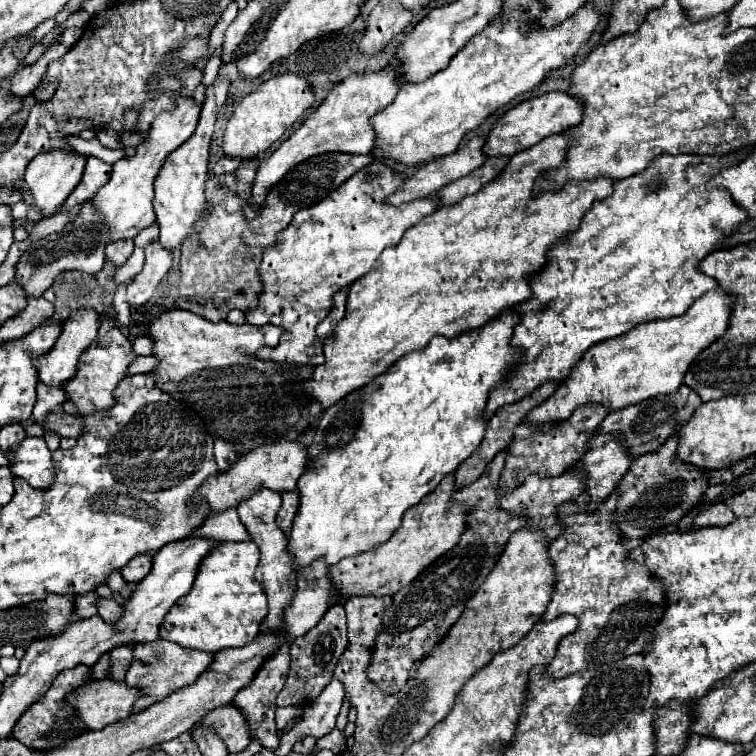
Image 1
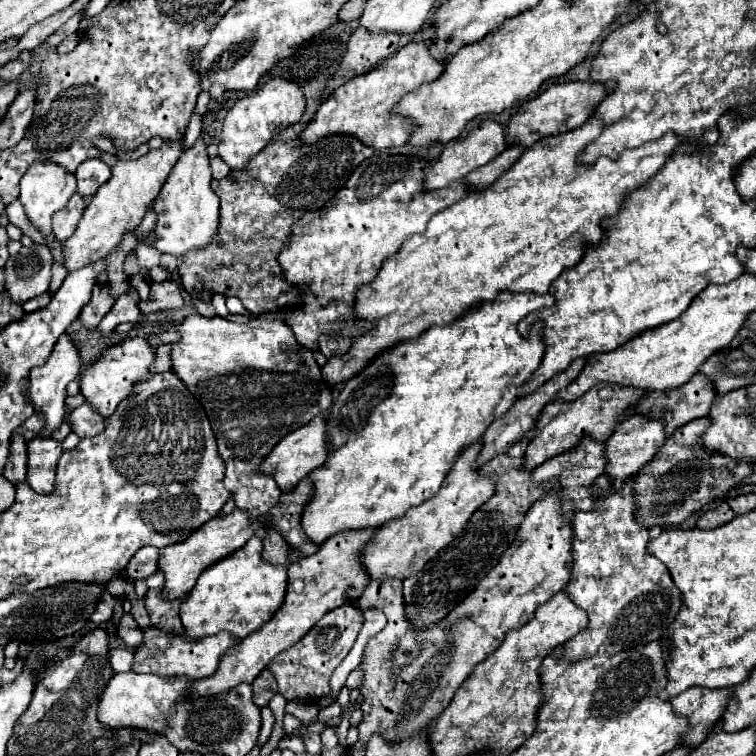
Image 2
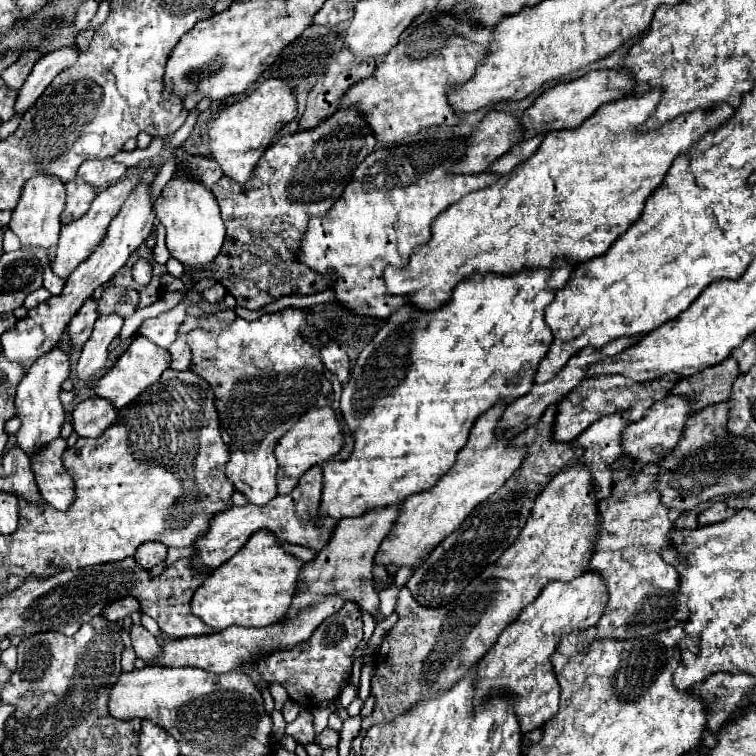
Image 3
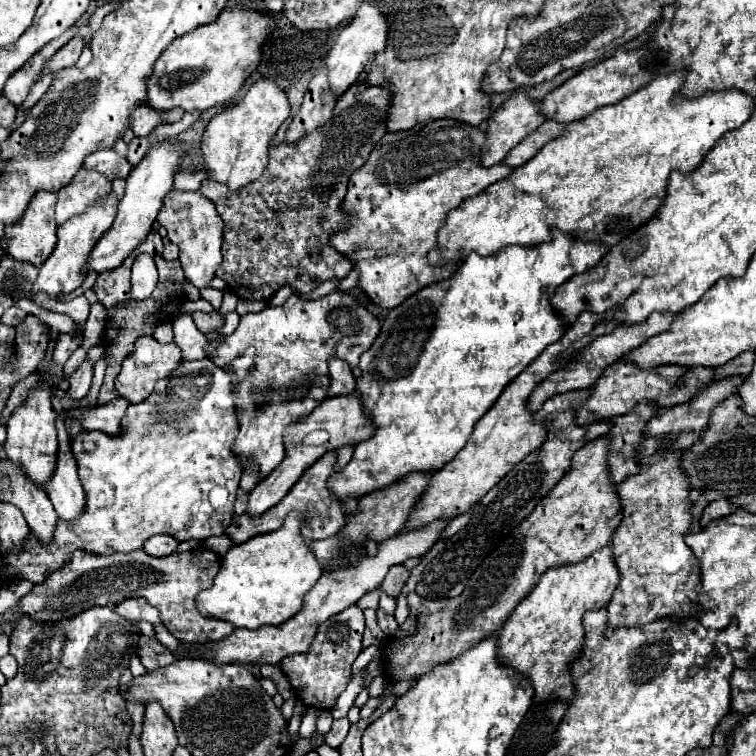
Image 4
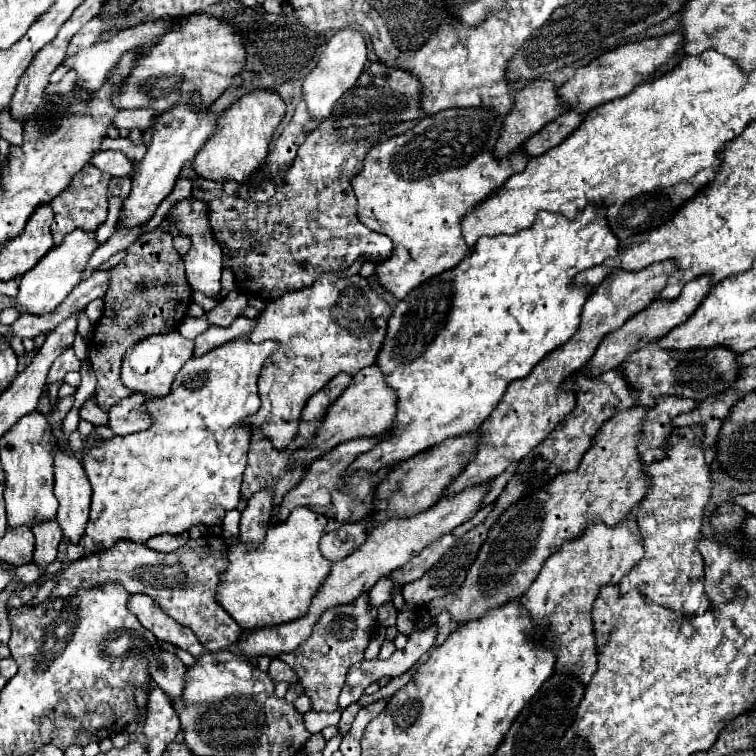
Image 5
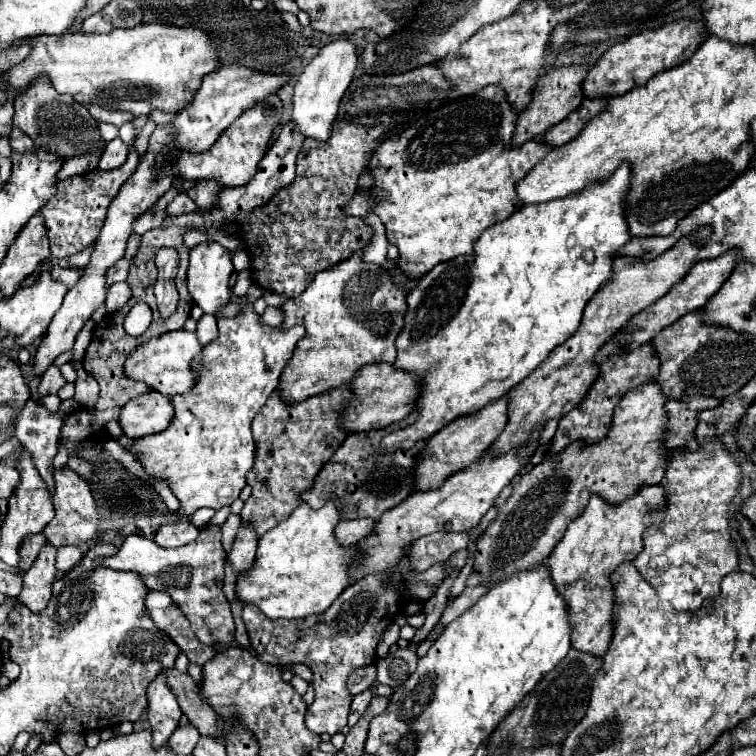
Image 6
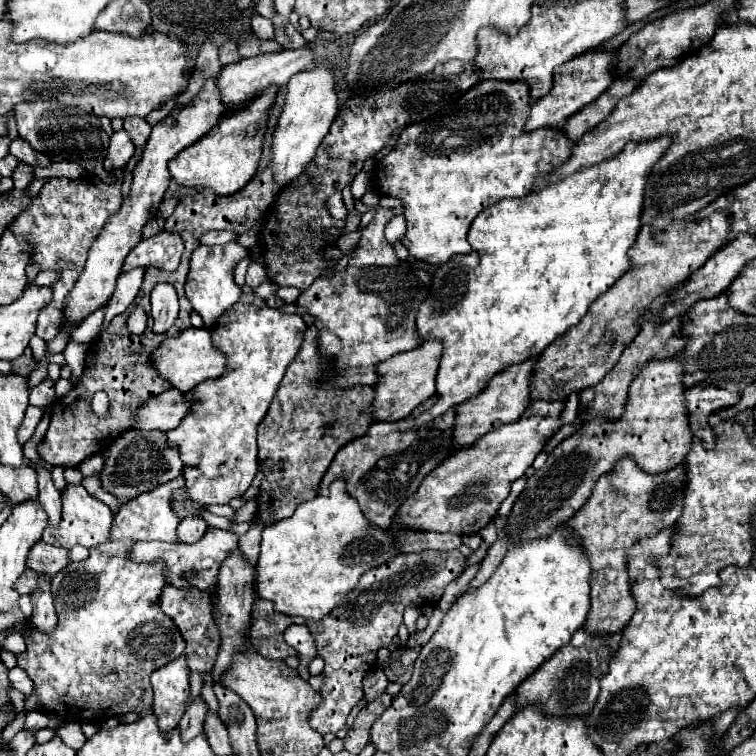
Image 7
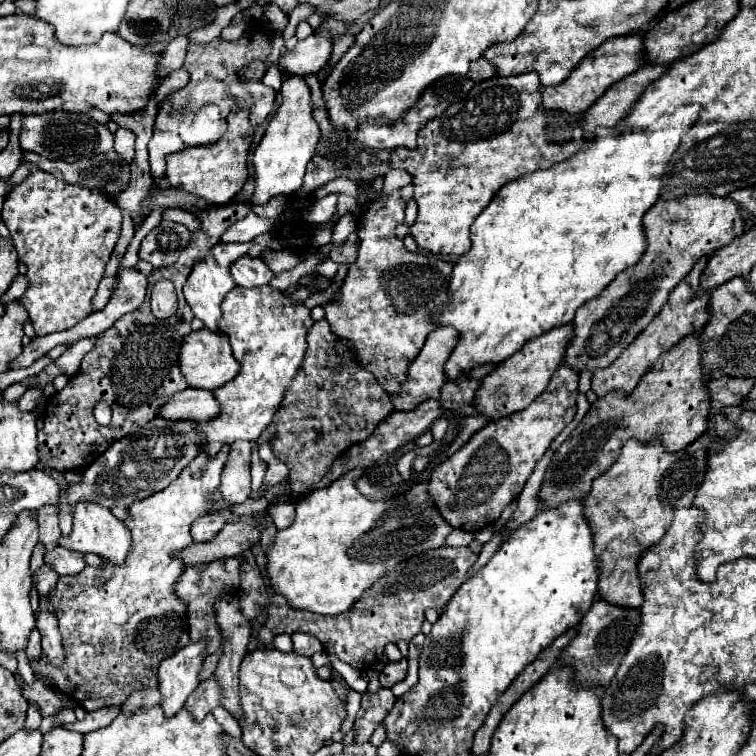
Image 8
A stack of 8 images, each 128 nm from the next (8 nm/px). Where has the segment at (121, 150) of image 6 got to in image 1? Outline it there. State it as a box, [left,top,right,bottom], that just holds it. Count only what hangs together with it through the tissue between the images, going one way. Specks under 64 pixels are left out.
[64,158,112,210]

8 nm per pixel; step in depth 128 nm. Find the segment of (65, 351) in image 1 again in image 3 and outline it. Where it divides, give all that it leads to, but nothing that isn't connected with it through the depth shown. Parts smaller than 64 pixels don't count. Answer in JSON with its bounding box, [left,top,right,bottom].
[14,348,70,456]

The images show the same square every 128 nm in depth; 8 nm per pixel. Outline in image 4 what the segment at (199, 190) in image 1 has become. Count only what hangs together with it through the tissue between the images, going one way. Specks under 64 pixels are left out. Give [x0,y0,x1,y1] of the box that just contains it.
[158,192,222,288]

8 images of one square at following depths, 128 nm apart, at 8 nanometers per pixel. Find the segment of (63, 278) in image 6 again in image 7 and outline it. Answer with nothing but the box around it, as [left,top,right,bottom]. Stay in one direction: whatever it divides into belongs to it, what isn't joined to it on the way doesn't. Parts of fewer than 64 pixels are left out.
[28,270,58,286]

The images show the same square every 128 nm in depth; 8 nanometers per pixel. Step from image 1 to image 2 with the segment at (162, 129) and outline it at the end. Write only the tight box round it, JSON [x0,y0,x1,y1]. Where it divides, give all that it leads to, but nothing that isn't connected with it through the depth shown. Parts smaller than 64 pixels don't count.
[62,144,180,272]

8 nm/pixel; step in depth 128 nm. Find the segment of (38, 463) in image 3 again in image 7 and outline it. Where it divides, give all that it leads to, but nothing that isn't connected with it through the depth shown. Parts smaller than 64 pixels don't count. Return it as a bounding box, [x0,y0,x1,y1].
[42,486,114,548]

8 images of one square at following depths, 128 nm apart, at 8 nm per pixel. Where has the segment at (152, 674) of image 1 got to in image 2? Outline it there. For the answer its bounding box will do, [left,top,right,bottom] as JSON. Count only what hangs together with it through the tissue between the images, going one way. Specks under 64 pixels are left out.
[132,632,240,680]

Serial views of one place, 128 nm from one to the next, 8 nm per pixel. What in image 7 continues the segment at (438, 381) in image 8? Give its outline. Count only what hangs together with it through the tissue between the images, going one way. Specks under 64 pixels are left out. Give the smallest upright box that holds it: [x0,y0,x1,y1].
[374,340,442,420]

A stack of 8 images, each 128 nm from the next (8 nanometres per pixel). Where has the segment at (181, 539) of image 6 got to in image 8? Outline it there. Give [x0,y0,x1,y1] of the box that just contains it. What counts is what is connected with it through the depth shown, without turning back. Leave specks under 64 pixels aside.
[192,514,226,542]

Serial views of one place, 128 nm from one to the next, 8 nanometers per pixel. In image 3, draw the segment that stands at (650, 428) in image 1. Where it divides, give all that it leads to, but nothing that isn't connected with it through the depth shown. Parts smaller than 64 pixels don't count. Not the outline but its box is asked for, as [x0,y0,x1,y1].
[672,358,740,412]

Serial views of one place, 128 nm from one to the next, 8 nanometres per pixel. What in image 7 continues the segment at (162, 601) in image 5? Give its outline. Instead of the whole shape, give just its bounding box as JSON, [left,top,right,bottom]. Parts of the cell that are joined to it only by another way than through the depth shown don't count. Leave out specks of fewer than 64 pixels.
[130,528,238,592]

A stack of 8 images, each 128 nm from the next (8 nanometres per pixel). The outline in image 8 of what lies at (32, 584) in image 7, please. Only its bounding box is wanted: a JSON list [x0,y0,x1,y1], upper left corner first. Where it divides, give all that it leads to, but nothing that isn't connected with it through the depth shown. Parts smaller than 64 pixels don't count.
[34,564,58,592]

